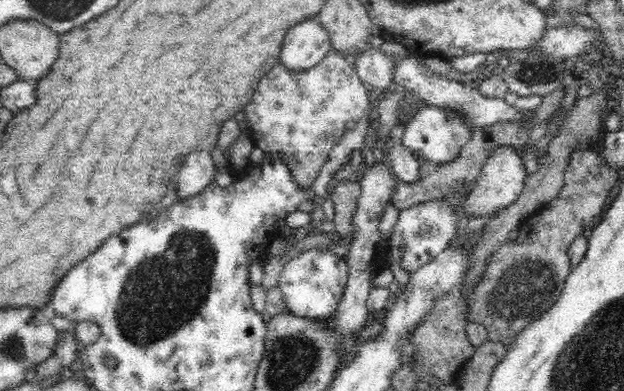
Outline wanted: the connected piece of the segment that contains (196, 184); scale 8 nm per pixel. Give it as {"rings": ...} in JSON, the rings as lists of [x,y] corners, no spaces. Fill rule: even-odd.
{"rings":[[[207,151],[192,152],[186,156],[186,159],[178,170],[175,183],[179,186],[178,196],[181,200],[186,198],[197,196],[209,186],[209,184],[215,179],[216,167],[211,159],[211,153]]]}

